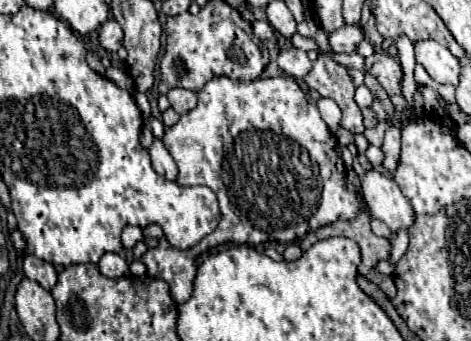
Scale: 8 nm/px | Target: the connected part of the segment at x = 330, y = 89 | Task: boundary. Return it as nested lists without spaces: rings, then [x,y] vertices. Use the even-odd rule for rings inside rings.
[[[318,55],[312,61],[312,71],[304,77],[310,89],[316,89],[322,97],[330,97],[342,111],[340,127],[352,133],[364,133],[362,113],[354,101],[354,85],[346,69],[326,55]]]

